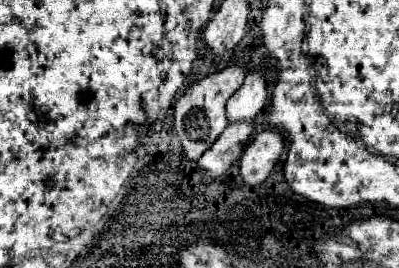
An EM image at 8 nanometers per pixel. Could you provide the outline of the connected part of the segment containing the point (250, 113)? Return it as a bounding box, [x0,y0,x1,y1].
[226,71,268,121]

